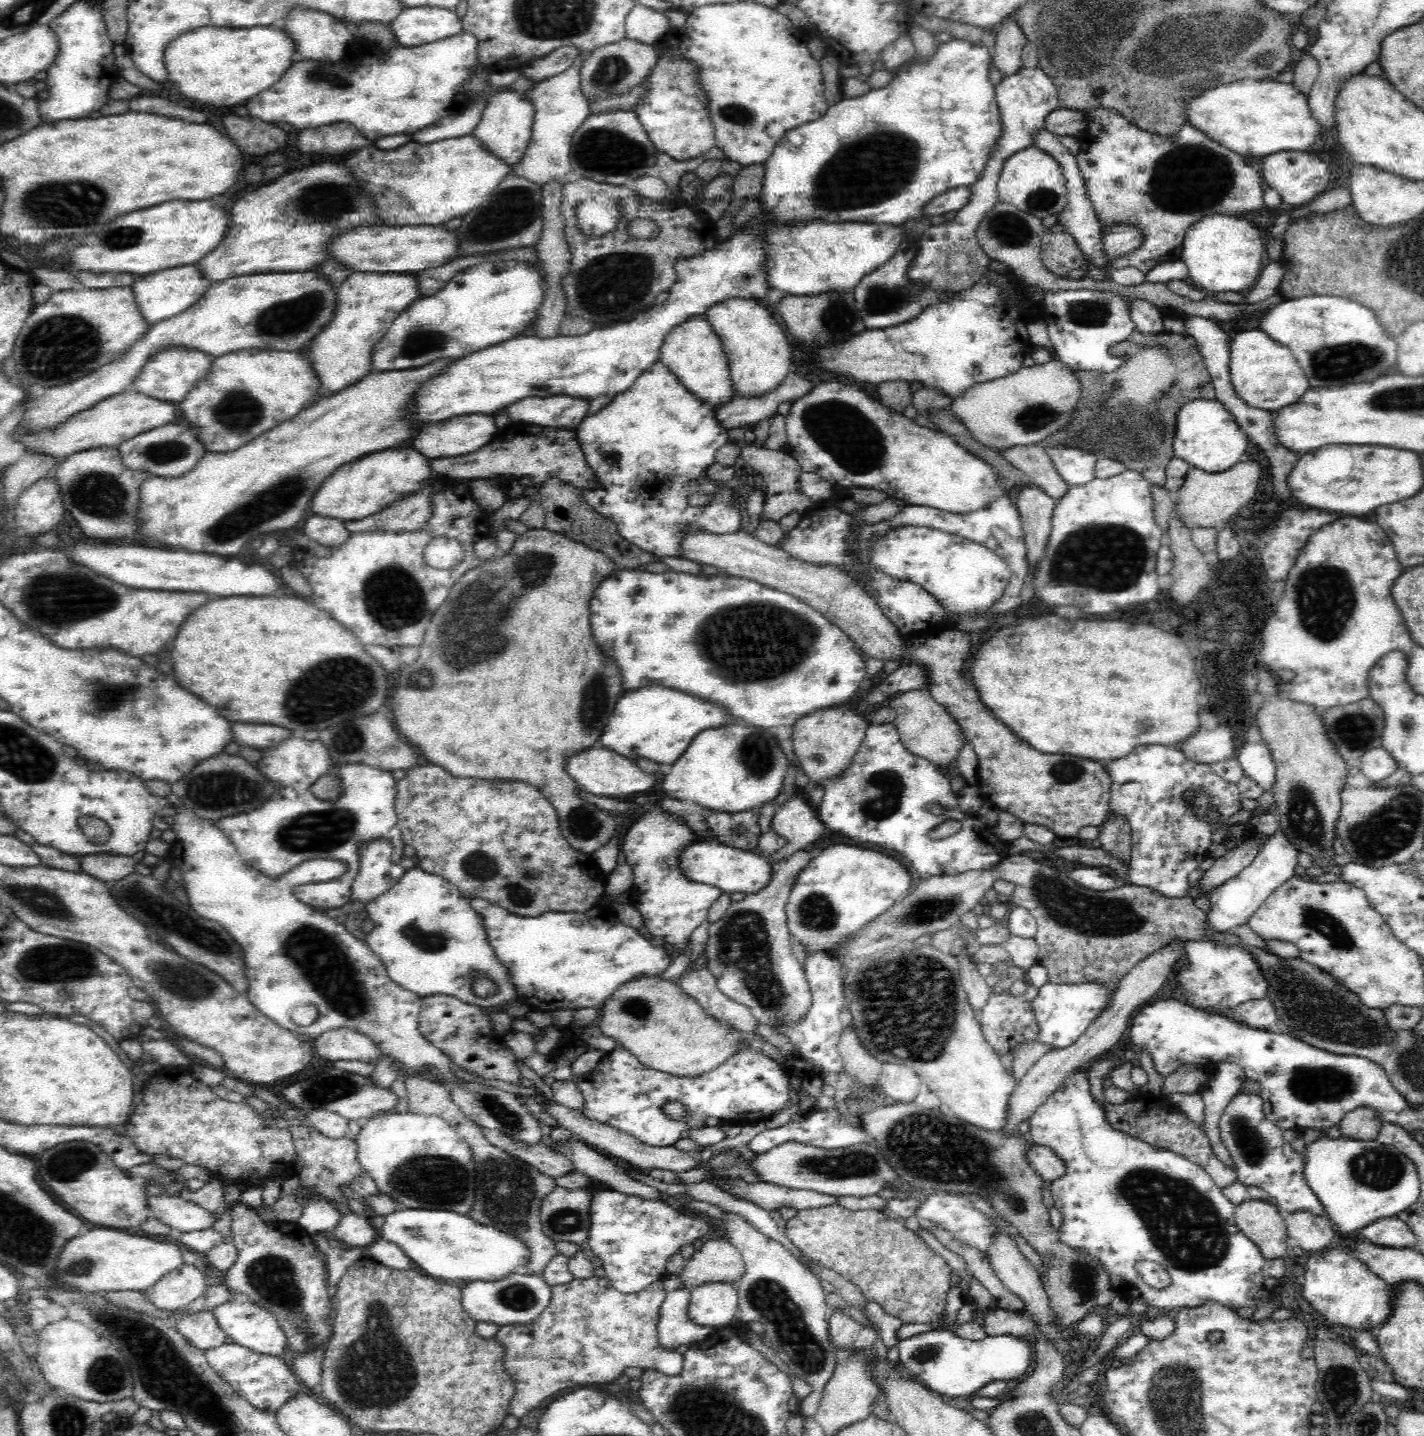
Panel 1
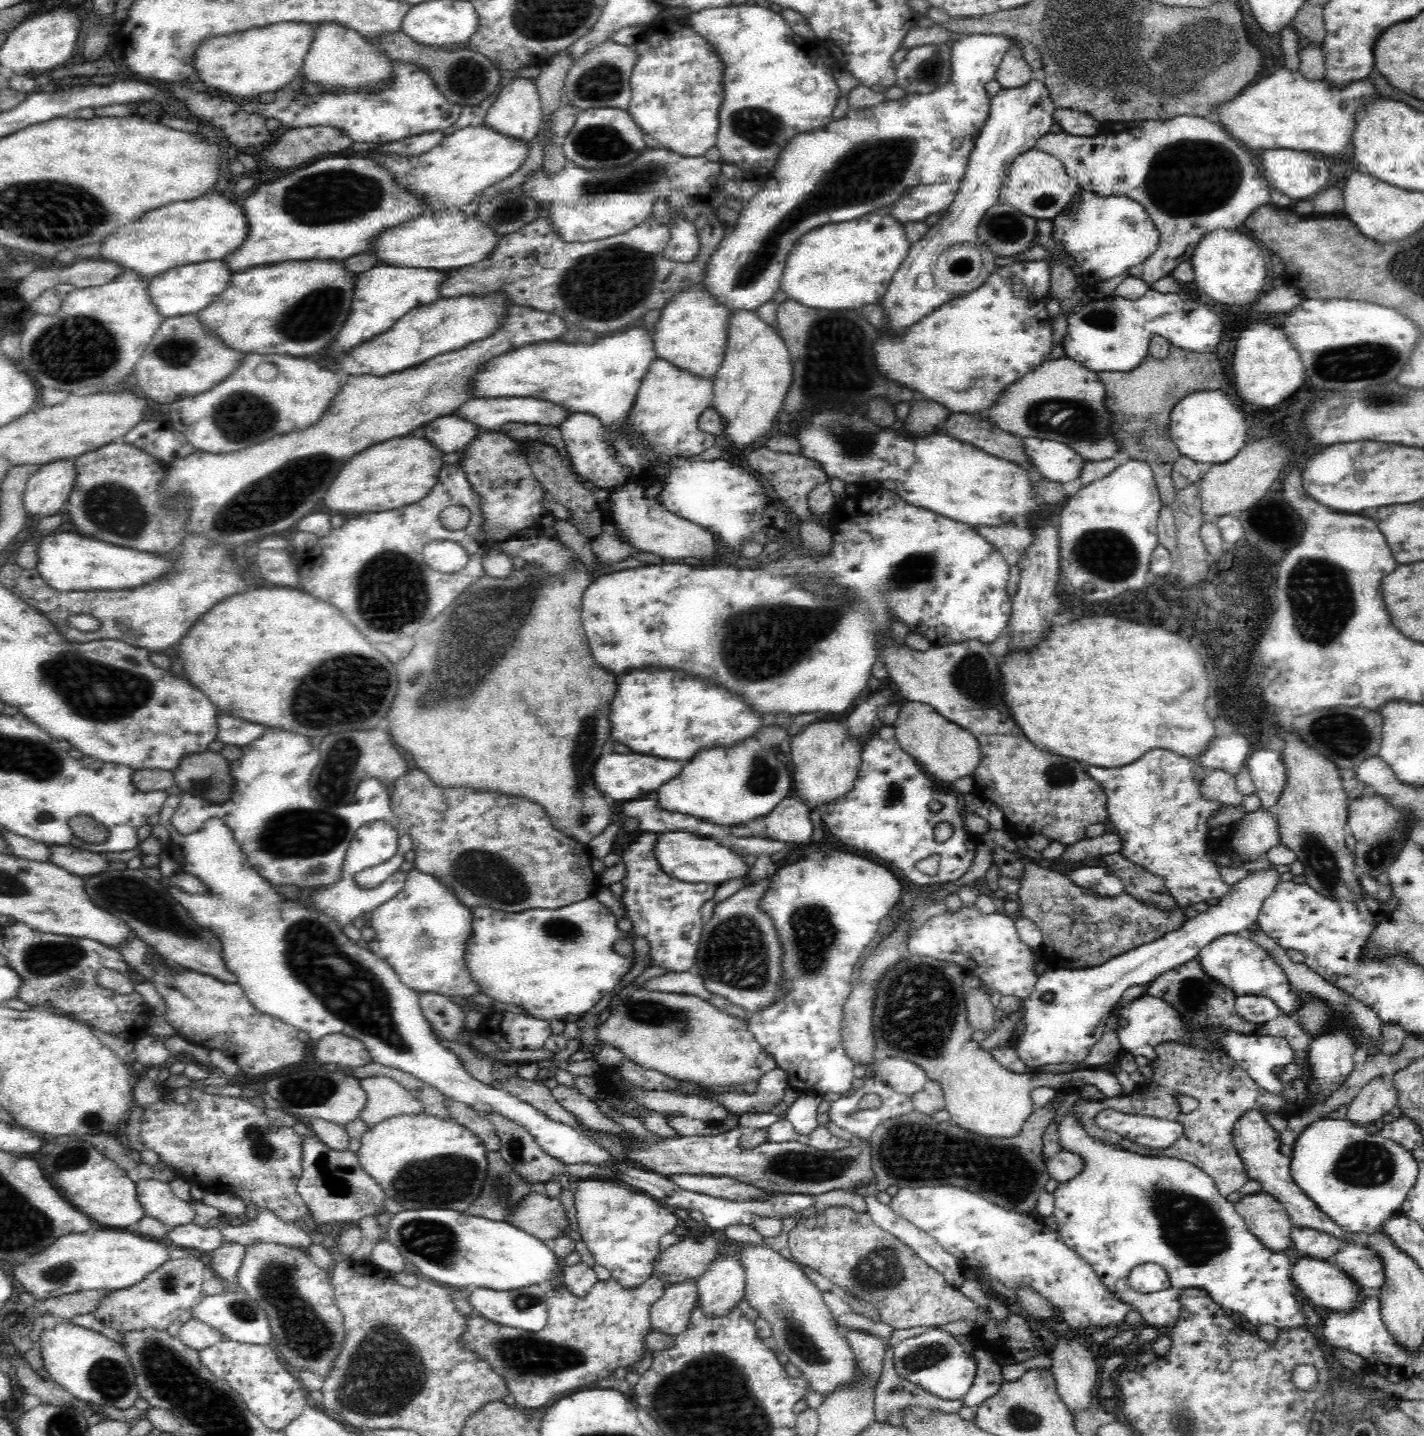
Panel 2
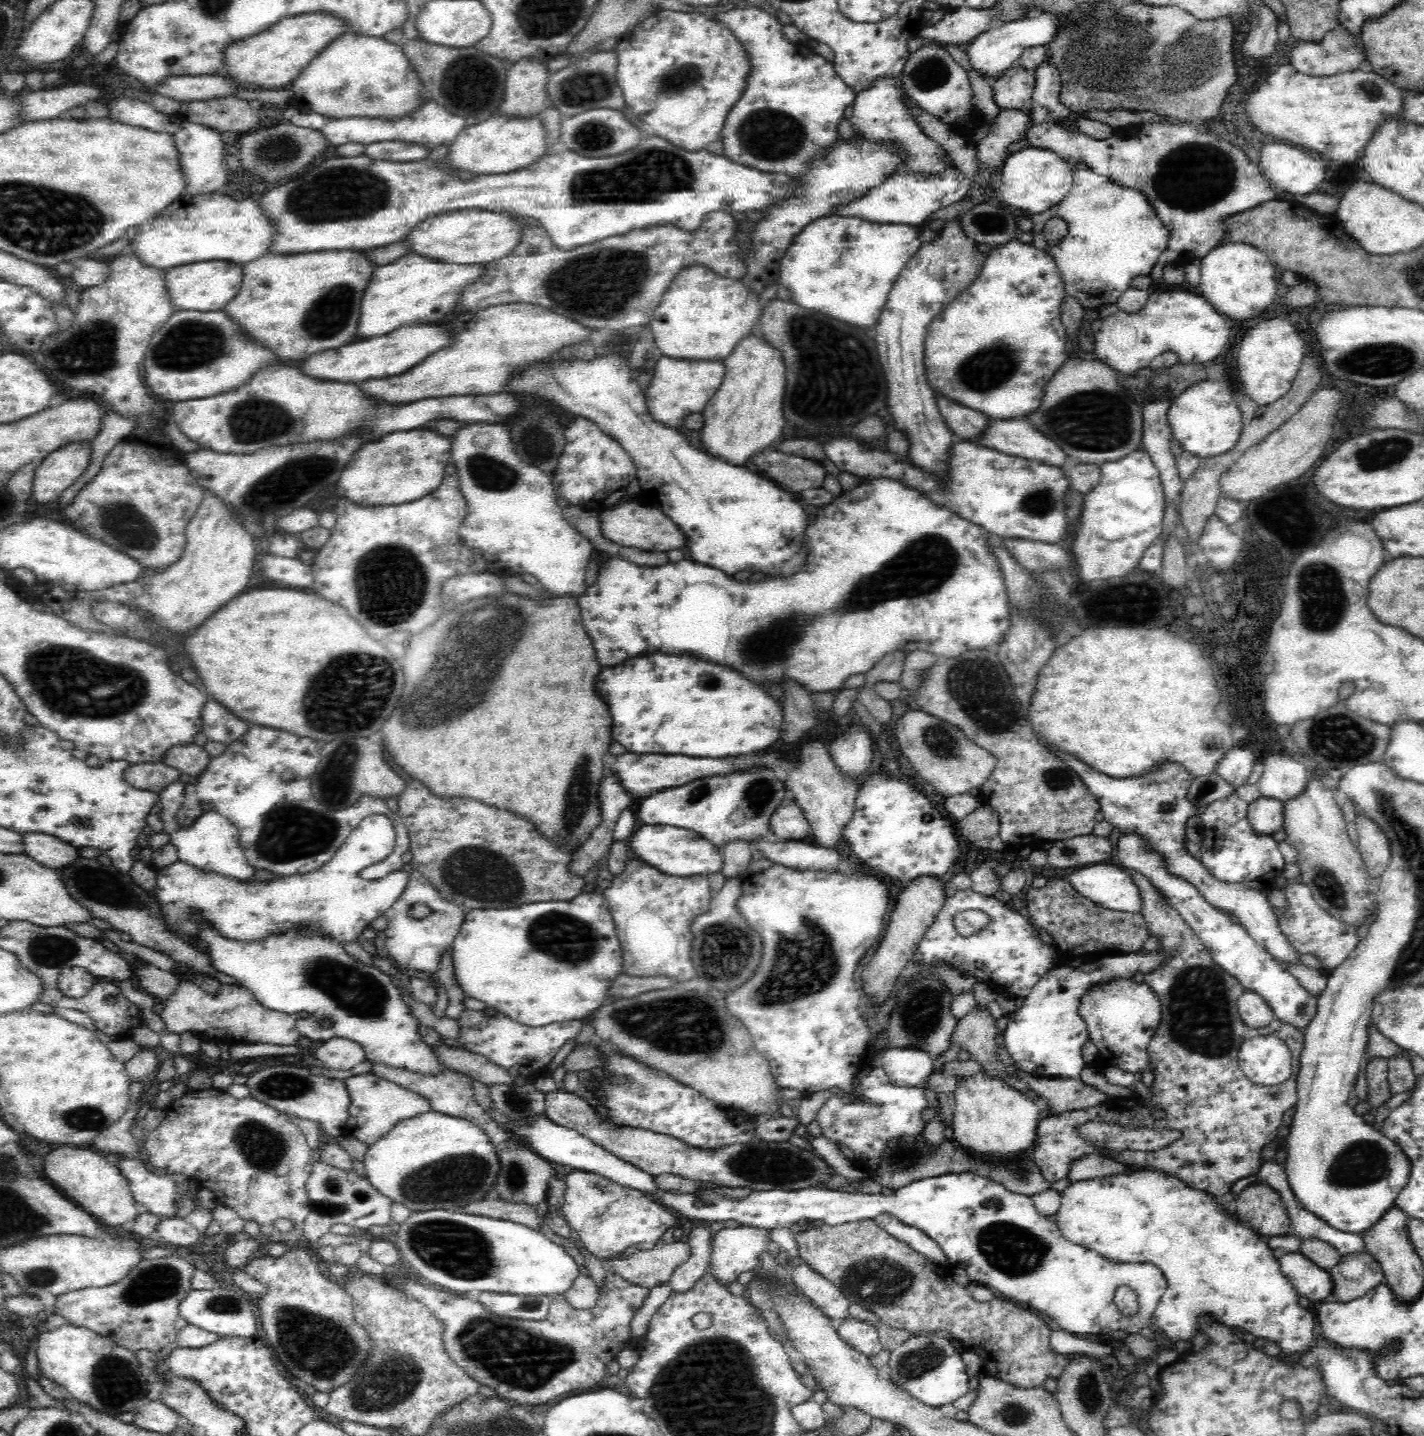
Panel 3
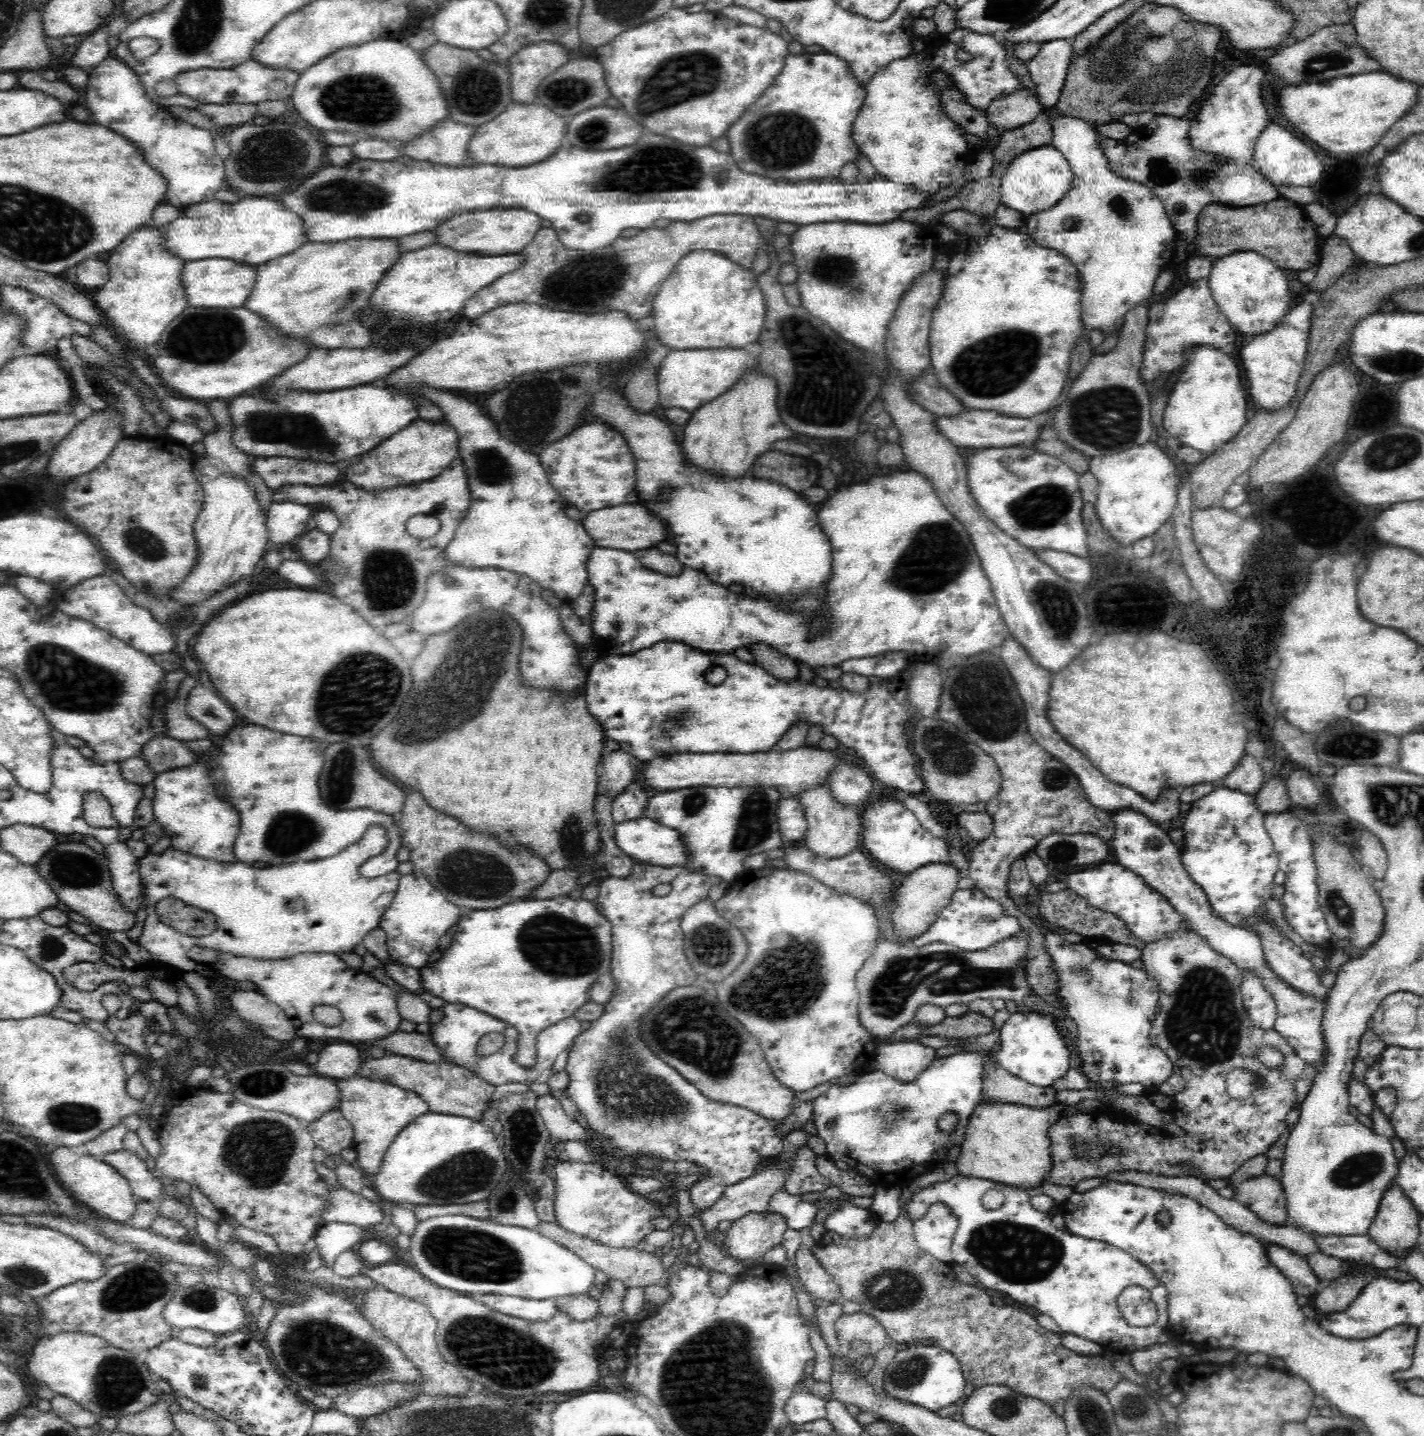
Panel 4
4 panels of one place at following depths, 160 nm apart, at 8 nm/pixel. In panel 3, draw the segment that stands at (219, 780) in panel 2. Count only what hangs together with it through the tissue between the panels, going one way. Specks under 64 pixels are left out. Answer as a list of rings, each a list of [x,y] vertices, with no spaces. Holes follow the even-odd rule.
[[[196,744],[177,745],[164,752],[160,761],[164,765],[175,768],[181,774],[196,776],[207,768],[211,757],[204,749]]]

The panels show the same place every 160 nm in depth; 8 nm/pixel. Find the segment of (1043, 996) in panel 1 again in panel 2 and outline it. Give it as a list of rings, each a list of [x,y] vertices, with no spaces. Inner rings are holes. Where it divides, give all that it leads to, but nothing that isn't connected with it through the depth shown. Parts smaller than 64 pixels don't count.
[[[1262,870],[1252,874],[1250,878],[1244,878],[1241,882],[1233,884],[1231,894],[1220,898],[1218,904],[1211,906],[1208,911],[1201,912],[1192,919],[1184,921],[1179,929],[1172,930],[1172,933],[1164,934],[1163,938],[1156,939],[1148,945],[1138,946],[1136,949],[1111,958],[1104,962],[1104,965],[1089,967],[1088,969],[1052,969],[1048,967],[1039,976],[1035,983],[1034,990],[1024,999],[1024,1010],[1022,1014],[1022,1033],[1015,1034],[1017,1030],[1013,1028],[1012,1037],[1008,1046],[1016,1050],[1018,1058],[1028,1066],[1033,1068],[1031,1073],[1036,1073],[1041,1066],[1047,1064],[1080,1064],[1086,1061],[1092,1046],[1102,1038],[1104,1026],[1111,1017],[1113,1007],[1119,1002],[1126,988],[1136,985],[1152,983],[1159,975],[1164,975],[1178,966],[1186,965],[1190,960],[1197,958],[1202,948],[1219,937],[1226,934],[1246,933],[1248,926],[1256,922],[1263,900],[1274,892],[1278,885],[1278,872],[1276,870]],[[1042,994],[1054,994],[1054,1002],[1042,1002]]]

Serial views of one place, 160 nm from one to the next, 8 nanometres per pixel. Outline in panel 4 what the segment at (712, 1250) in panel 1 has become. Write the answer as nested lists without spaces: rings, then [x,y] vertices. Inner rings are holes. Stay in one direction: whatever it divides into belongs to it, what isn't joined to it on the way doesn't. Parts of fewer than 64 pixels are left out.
[[[541,1221],[536,1224],[536,1231],[542,1236],[551,1238],[554,1242],[565,1246],[568,1250],[574,1251],[580,1258],[588,1261],[595,1270],[602,1270],[606,1272],[610,1279],[621,1280],[626,1288],[632,1287],[646,1287],[650,1285],[658,1285],[666,1276],[665,1270],[660,1263],[661,1254],[646,1253],[645,1251],[638,1251],[636,1247],[631,1249],[617,1249],[602,1245],[589,1238],[574,1234],[564,1230],[556,1223],[546,1223]]]

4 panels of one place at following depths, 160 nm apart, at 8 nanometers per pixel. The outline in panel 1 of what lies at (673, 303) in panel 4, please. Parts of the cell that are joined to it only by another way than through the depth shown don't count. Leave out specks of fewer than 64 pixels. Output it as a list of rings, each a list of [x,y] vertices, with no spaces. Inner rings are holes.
[[[705,314],[692,316],[686,322],[674,326],[671,332],[664,336],[659,360],[677,376],[681,385],[695,394],[701,402],[708,402],[708,405],[716,407],[732,401],[732,382],[730,382],[727,358],[721,340],[713,332]]]

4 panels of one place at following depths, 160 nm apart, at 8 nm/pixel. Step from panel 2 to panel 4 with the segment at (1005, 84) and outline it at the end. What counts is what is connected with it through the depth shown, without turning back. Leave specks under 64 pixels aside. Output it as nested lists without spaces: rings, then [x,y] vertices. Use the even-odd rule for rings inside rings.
[[[1026,88],[1018,89],[1007,97],[994,99],[987,110],[990,128],[998,134],[1030,124],[1040,116],[1041,104],[1028,93]]]

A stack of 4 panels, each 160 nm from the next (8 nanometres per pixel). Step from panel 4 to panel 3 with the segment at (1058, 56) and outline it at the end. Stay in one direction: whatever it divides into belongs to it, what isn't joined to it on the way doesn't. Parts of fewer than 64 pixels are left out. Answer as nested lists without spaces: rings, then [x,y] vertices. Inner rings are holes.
[[[1048,55],[1036,66],[1032,72],[1035,78],[1032,100],[1043,109],[1048,109],[1050,120],[1062,129],[1077,130],[1078,122],[1068,122],[1071,111],[1059,101],[1061,90],[1061,74],[1055,64],[1049,60]],[[1083,162],[1072,166],[1072,174],[1072,188],[1067,196],[1055,207],[1031,216],[1031,243],[1040,250],[1046,247],[1042,228],[1050,218],[1067,222],[1067,235],[1049,250],[1050,255],[1056,260],[1067,294],[1078,300],[1084,310],[1098,312],[1109,304],[1117,304],[1134,278],[1149,276],[1168,246],[1169,232],[1141,192],[1096,174]]]

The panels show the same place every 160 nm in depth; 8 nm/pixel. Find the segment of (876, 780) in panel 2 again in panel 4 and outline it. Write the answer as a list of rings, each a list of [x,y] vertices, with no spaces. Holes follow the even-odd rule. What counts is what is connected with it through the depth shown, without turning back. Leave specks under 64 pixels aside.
[[[878,800],[878,802],[872,802],[864,814],[862,814],[862,826],[864,826],[864,848],[868,850],[868,854],[872,858],[876,858],[882,866],[894,870],[894,872],[904,872],[904,876],[908,875],[908,872],[920,868],[920,866],[926,866],[930,862],[938,862],[946,864],[950,862],[948,852],[946,851],[947,845],[940,838],[934,838],[928,829],[922,827],[922,824],[916,818],[916,815],[912,812],[906,812],[906,808],[896,802],[896,800]]]

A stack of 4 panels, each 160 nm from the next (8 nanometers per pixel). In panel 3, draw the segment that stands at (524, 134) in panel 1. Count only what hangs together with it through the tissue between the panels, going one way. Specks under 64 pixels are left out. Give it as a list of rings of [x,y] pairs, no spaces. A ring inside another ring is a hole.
[[[544,57],[520,58],[507,69],[505,93],[499,113],[528,119],[546,109],[546,80],[550,74]]]

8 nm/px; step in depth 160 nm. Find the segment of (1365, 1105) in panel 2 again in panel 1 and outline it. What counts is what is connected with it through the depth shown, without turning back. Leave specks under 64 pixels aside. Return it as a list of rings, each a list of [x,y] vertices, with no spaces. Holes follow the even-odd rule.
[[[1369,1106],[1350,1110],[1339,1122],[1341,1134],[1356,1140],[1374,1140],[1378,1136],[1381,1121]]]

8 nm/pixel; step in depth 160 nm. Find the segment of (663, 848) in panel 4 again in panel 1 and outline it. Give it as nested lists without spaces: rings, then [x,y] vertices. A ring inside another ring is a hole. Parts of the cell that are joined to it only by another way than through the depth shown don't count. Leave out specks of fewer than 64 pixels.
[[[690,842],[680,850],[678,856],[680,871],[684,877],[704,885],[715,886],[724,893],[744,892],[755,894],[770,880],[771,867],[767,857],[760,857],[724,844],[713,842]]]

